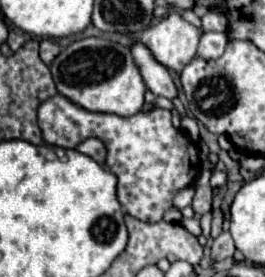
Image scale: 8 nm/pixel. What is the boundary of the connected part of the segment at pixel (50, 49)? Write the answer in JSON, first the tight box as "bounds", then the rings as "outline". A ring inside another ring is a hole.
{"bounds":[40,39,60,65],"outline":[[[42,39],[40,41],[40,57],[46,65],[52,63],[52,59],[60,53],[60,45],[56,41],[50,41],[50,39]]]}

